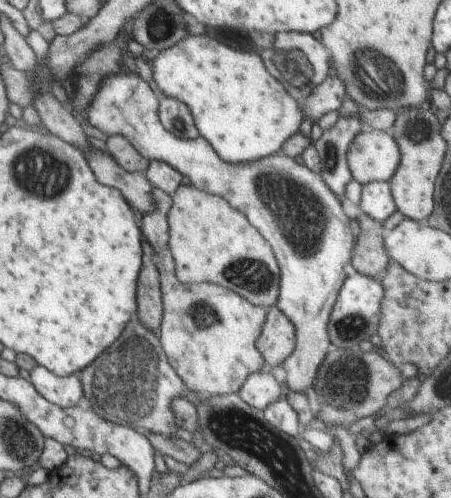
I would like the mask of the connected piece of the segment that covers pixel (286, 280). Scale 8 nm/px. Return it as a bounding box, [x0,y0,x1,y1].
[87,71,357,395]

